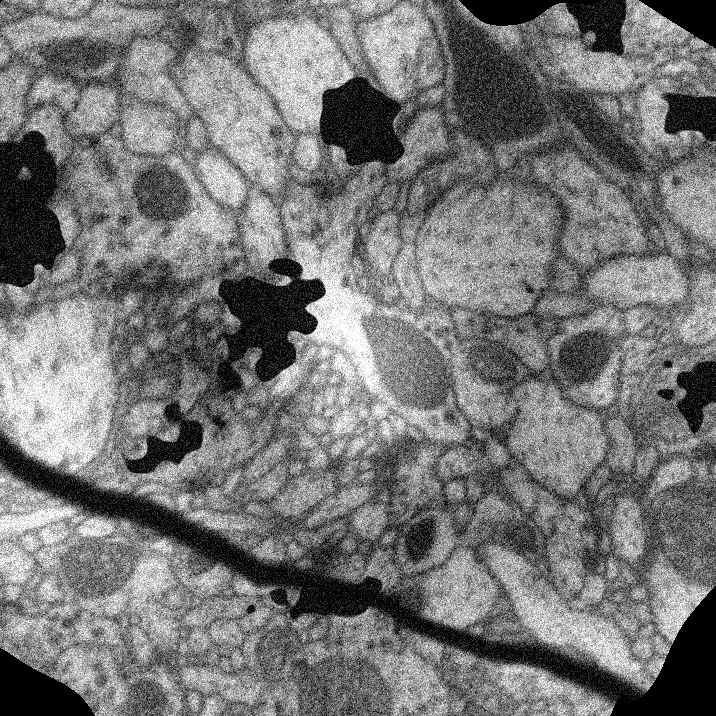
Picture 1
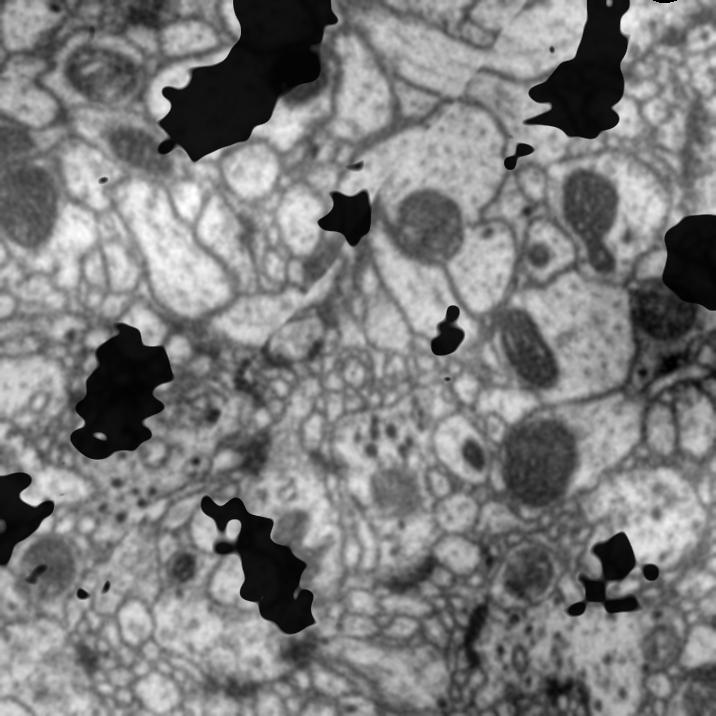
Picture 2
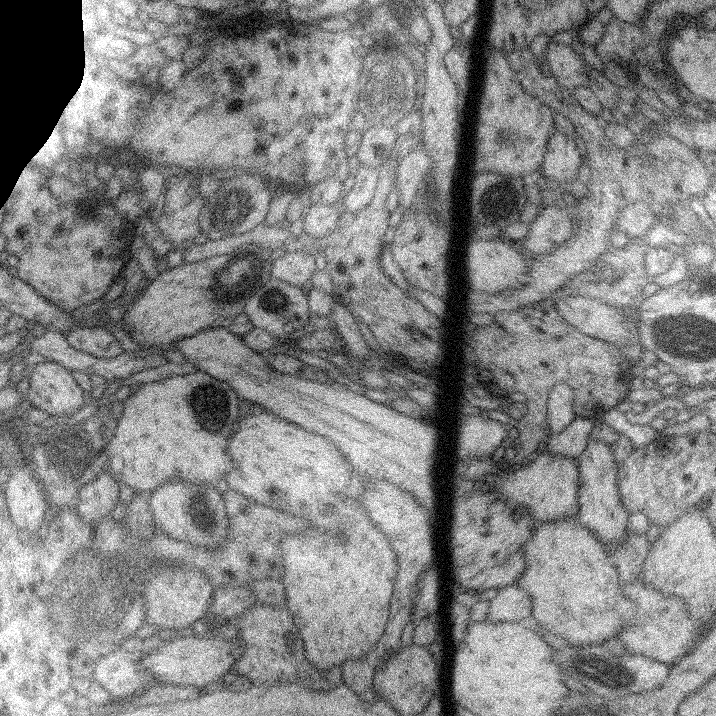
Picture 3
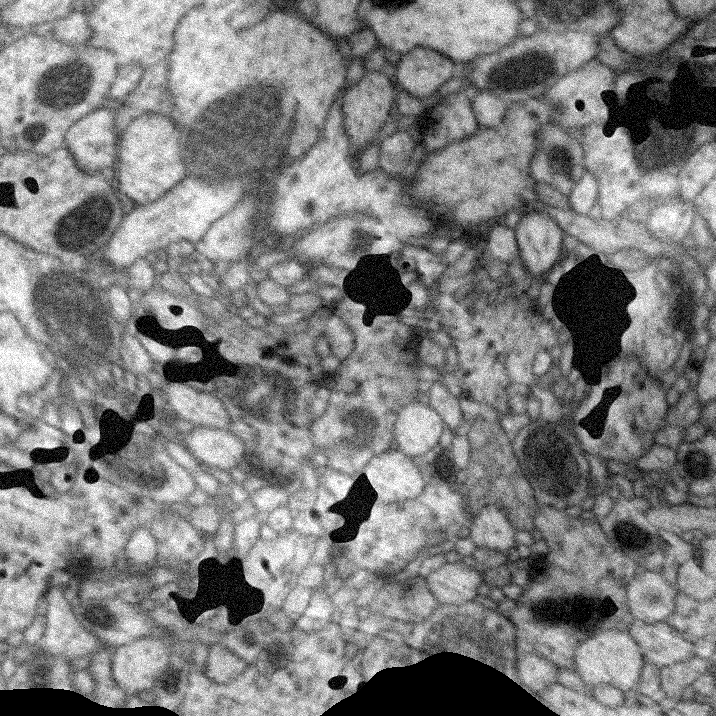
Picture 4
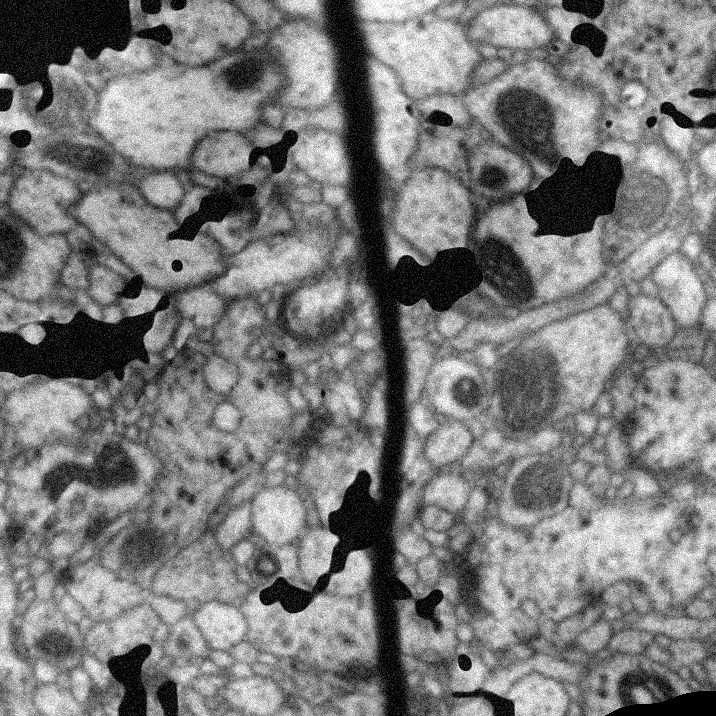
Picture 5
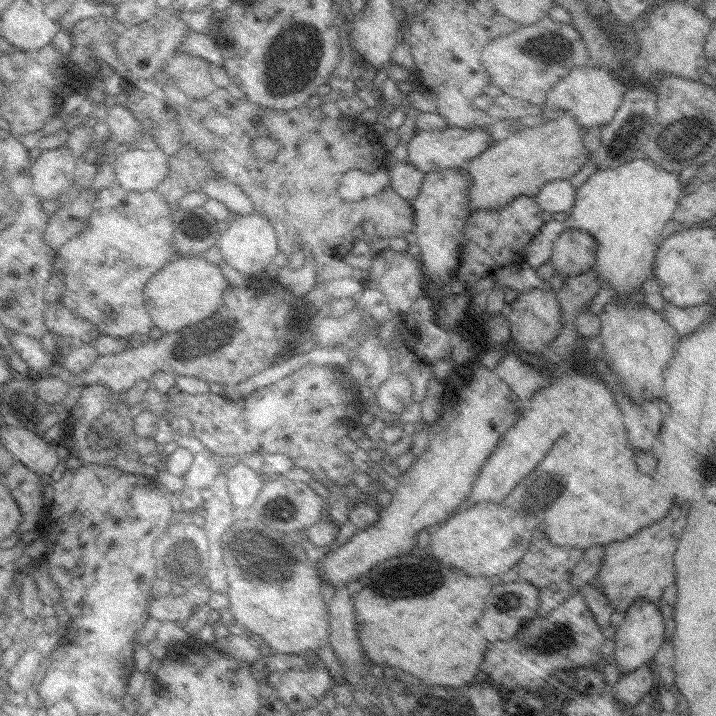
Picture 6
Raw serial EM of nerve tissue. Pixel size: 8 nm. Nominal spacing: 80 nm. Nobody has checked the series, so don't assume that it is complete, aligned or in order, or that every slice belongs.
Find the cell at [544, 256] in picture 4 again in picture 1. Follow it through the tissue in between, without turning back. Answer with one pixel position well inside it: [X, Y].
[223, 180]

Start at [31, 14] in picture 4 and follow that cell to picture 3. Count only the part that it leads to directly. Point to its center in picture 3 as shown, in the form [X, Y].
[200, 661]

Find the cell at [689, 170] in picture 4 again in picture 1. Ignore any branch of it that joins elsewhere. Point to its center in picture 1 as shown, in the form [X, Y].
[100, 106]

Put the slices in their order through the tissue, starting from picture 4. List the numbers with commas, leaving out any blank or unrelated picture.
4, 2, 5, 6, 3, 1

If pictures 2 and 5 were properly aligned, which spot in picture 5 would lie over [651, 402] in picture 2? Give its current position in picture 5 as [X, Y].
[640, 296]

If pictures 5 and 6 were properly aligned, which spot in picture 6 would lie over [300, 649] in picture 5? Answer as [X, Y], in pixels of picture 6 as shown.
[97, 233]

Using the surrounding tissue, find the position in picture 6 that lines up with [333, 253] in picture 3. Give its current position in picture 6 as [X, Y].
[232, 449]

